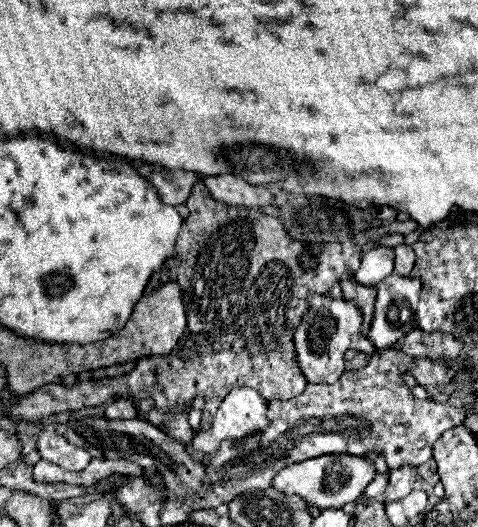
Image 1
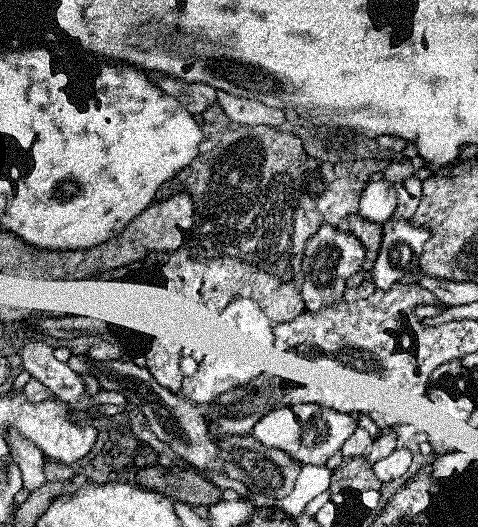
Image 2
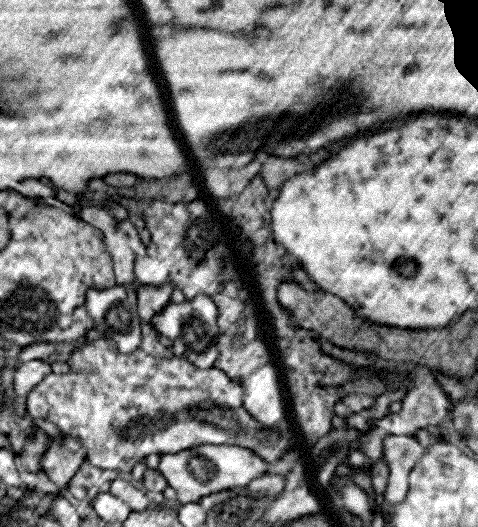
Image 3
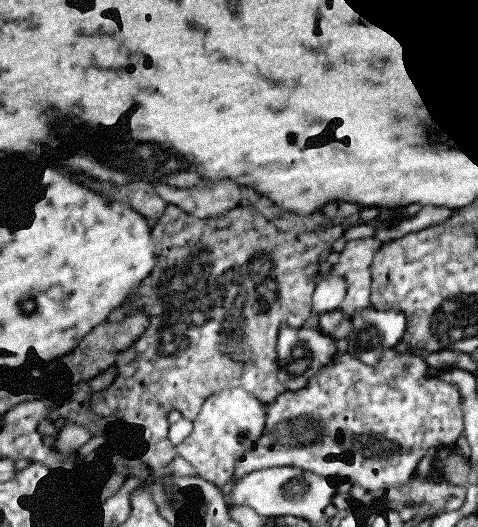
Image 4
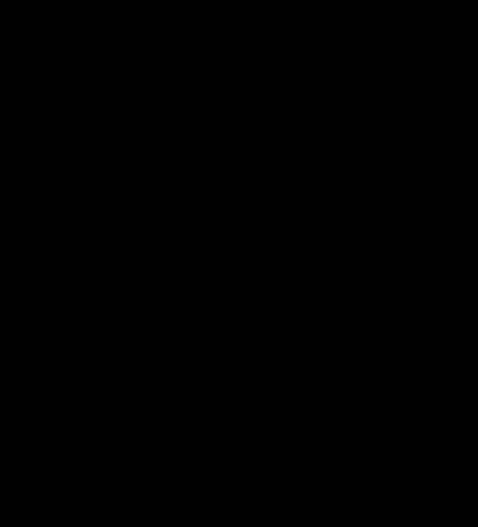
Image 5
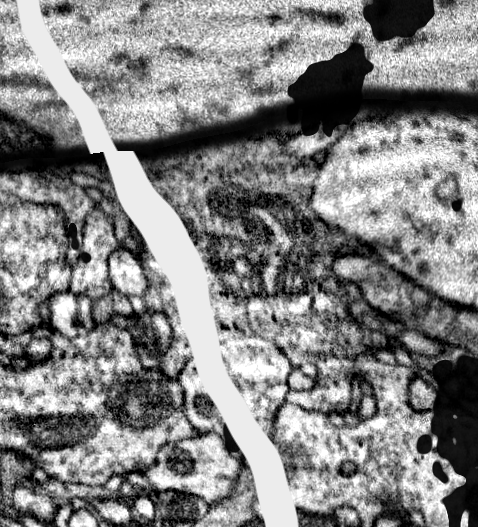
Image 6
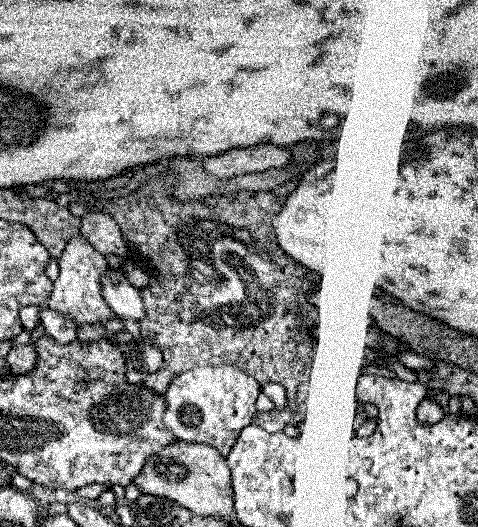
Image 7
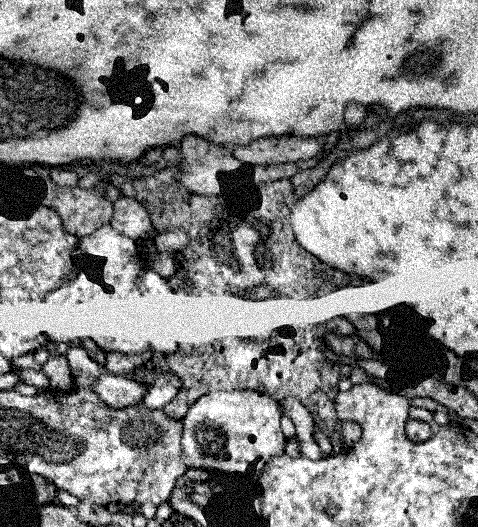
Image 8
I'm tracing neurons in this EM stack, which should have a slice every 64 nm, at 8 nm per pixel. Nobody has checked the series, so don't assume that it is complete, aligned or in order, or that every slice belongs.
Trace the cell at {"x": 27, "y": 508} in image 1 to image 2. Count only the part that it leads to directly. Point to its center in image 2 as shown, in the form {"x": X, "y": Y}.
{"x": 30, "y": 462}

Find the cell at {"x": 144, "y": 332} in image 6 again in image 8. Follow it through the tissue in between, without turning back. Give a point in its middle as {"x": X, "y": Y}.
{"x": 165, "y": 389}

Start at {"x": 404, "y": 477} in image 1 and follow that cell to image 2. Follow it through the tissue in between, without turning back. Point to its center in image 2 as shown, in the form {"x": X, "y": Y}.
{"x": 384, "y": 445}

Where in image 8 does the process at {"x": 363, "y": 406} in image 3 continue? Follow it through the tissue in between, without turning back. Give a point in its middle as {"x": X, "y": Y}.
{"x": 418, "y": 431}

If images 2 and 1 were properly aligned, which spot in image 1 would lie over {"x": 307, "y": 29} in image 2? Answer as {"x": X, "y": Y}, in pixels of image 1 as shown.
{"x": 290, "y": 99}

